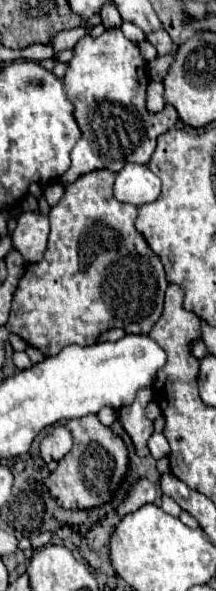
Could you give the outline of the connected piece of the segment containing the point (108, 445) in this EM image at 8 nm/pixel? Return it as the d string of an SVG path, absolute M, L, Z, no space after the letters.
M96 415L70 419L66 427L74 437L72 449L58 461L56 471L52 471L40 481L30 479L30 483L44 485L62 509L94 509L104 503L110 503L128 469L126 443L118 439L118 435L112 433L110 427L104 427Z

